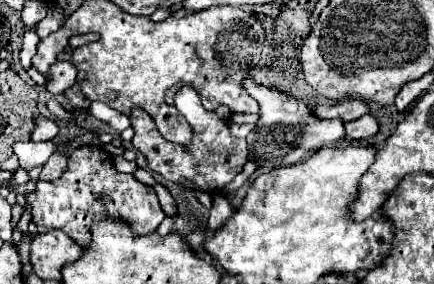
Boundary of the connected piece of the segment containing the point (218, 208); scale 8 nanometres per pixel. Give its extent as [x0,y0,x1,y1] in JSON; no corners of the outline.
[208,197,232,231]

